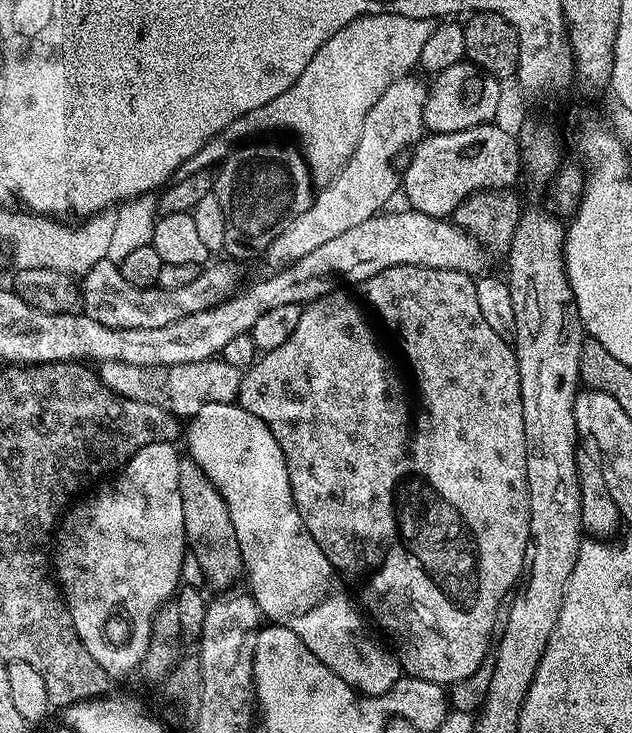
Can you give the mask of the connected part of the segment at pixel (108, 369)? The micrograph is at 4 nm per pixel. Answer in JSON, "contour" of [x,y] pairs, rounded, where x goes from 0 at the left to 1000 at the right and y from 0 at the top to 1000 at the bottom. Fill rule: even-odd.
{"contour":[[[337,488],[320,494],[275,497],[264,502],[226,502],[225,499],[206,499],[199,494],[163,492],[157,498],[155,512],[168,528],[185,535],[188,540],[198,540],[201,546],[248,551],[269,559],[278,568],[302,570],[307,565],[313,565],[313,559],[320,559],[320,554],[326,554],[332,548],[369,550],[380,538],[383,508],[381,503],[364,499],[356,491]]]}

